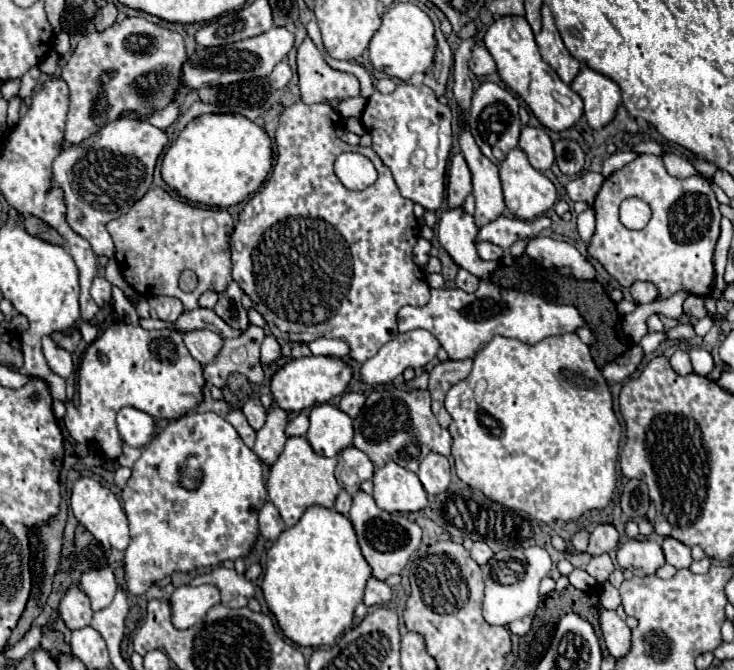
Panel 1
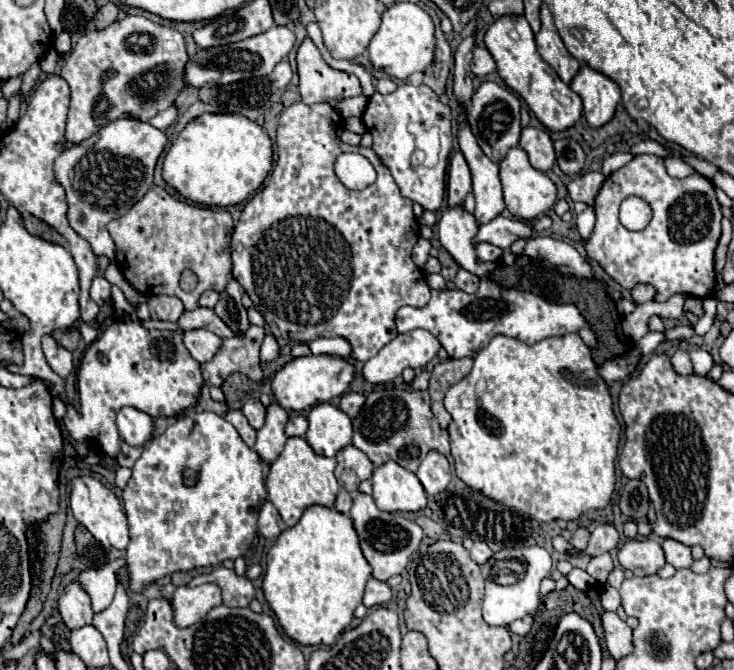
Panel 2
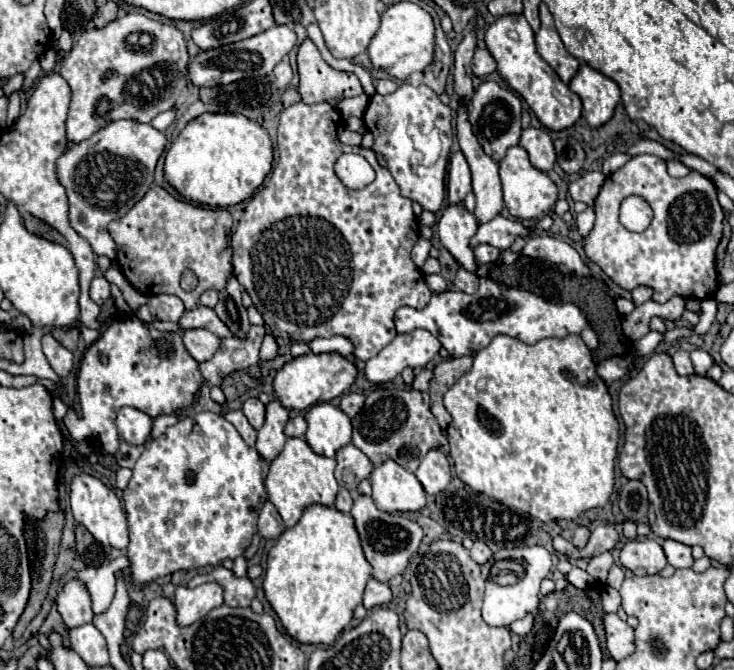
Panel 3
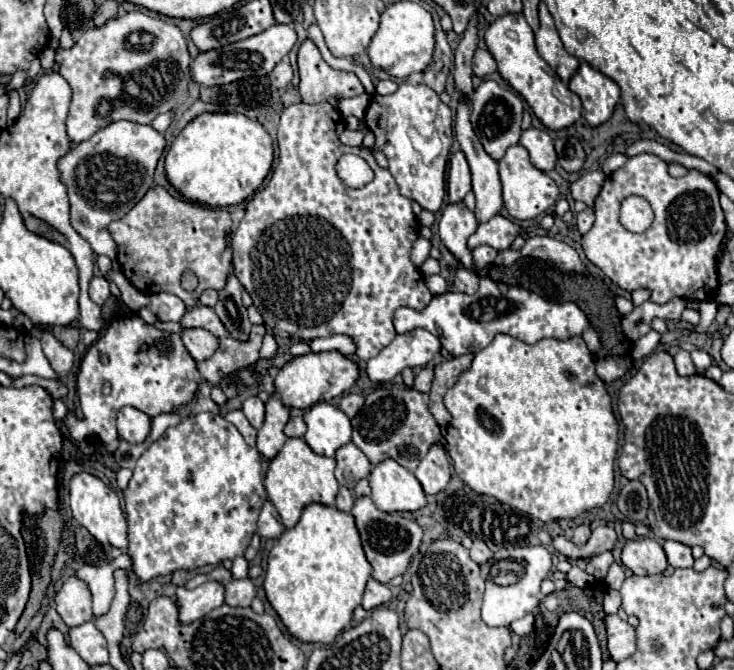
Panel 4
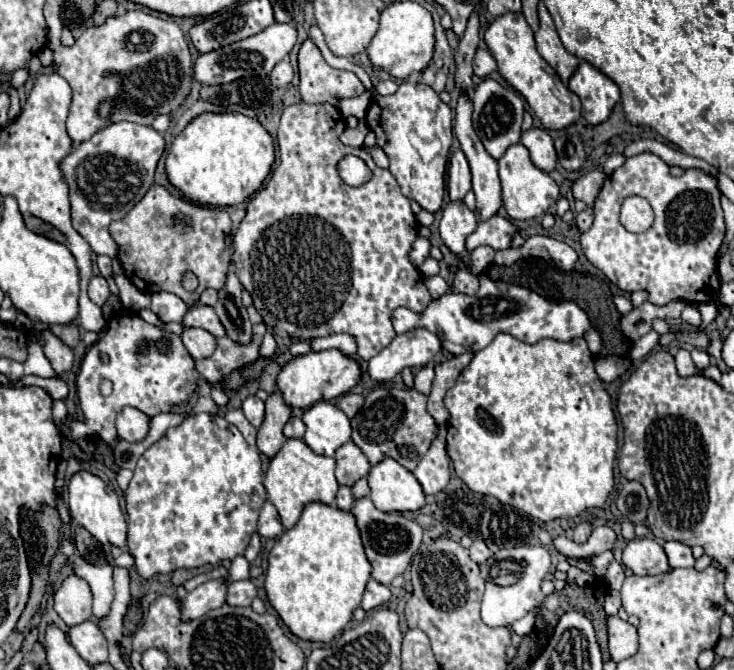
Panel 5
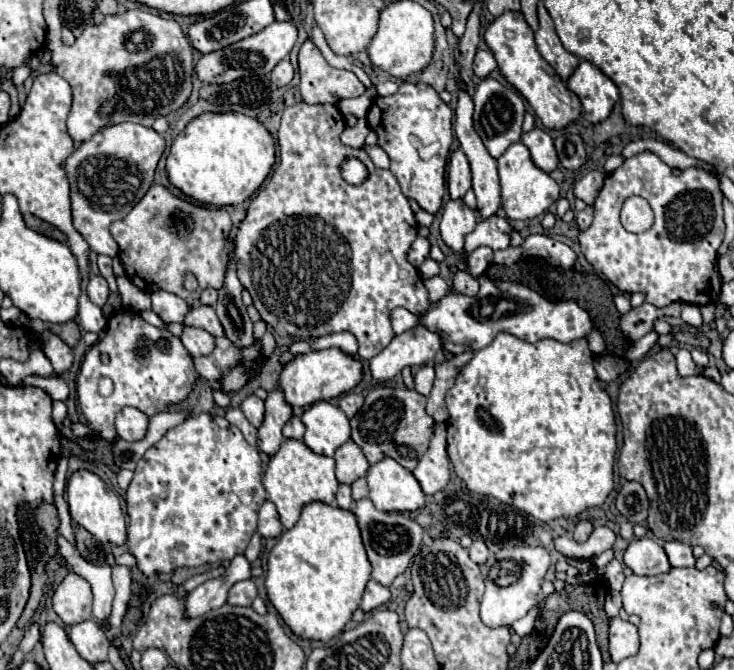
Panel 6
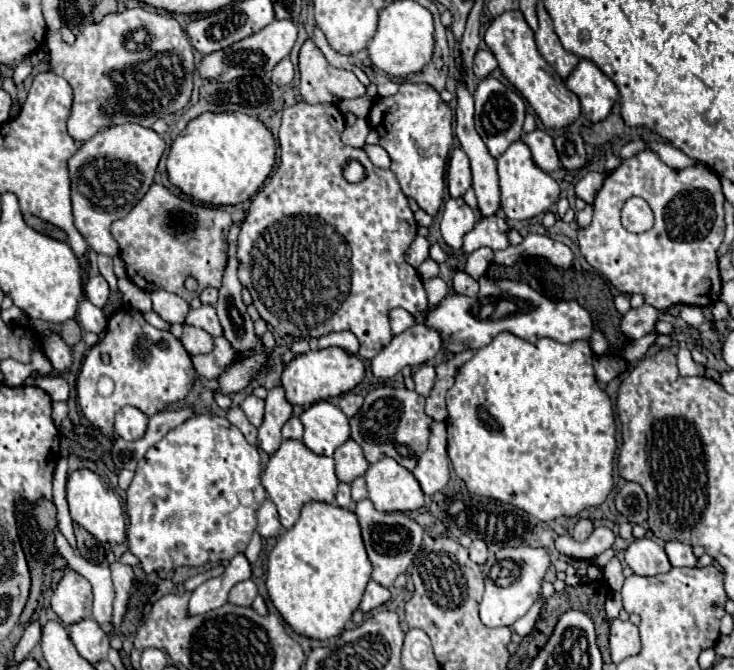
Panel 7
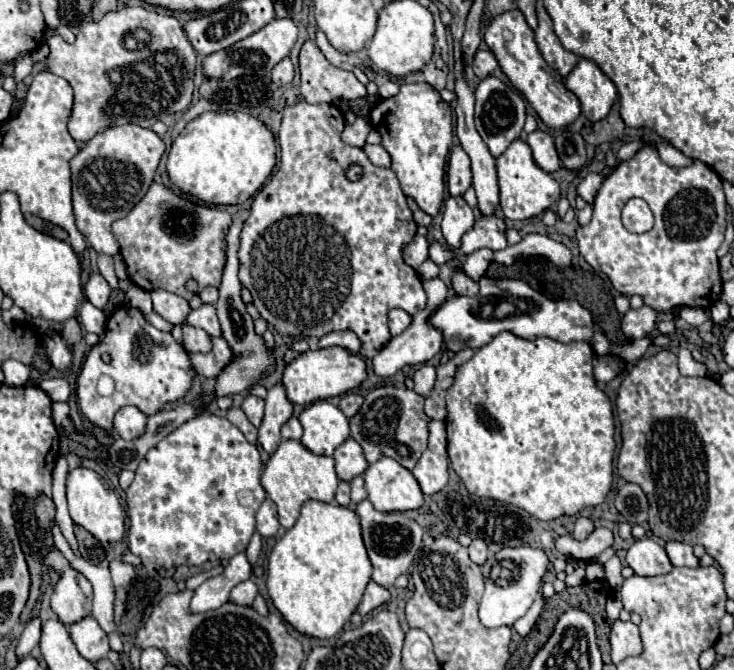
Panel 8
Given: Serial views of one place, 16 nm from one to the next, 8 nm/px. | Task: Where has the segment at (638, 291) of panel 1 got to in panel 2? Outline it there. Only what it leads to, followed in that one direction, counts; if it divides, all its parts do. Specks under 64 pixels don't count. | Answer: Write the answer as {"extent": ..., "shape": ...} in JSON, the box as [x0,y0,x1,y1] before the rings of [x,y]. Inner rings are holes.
{"extent":[630,284,654,304],"shape":[[[638,284],[630,290],[630,294],[632,294],[634,304],[644,304],[644,302],[650,302],[654,298],[654,288],[646,286],[646,284]]]}

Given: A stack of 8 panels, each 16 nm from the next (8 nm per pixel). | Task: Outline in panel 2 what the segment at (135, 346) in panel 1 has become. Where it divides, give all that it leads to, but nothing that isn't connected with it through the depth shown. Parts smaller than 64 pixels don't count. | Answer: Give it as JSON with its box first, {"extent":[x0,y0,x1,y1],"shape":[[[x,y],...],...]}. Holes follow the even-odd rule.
{"extent":[64,320,204,456],"shape":[[[118,320],[90,344],[78,370],[80,410],[68,406],[64,426],[78,442],[94,438],[108,456],[116,456],[116,412],[124,406],[138,408],[148,416],[176,416],[196,404],[204,384],[200,364],[182,344],[182,332],[146,330],[140,320]]]}

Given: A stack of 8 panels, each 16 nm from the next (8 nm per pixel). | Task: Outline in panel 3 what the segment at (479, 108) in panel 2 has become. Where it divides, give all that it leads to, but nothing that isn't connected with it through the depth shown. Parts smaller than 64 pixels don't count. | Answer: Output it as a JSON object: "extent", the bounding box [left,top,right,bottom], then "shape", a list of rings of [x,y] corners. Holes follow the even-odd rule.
{"extent":[470,80,522,162],"shape":[[[488,80],[488,82],[482,82],[476,92],[472,94],[472,100],[470,100],[470,124],[472,124],[472,130],[478,138],[478,142],[482,144],[484,152],[494,160],[498,162],[506,150],[510,146],[516,146],[518,140],[520,140],[520,120],[522,120],[522,102],[520,98],[510,90],[510,88],[502,88],[500,84]]]}

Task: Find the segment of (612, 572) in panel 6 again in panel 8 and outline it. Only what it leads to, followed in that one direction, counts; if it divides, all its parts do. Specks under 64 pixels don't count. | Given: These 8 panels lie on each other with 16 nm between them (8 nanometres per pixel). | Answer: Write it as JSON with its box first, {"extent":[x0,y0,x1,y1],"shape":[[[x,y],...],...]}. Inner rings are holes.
{"extent":[604,555,624,591],"shape":[[[614,555],[604,565],[605,567],[605,580],[609,583],[611,588],[619,591],[624,583],[624,578],[621,574],[622,563],[617,555]]]}

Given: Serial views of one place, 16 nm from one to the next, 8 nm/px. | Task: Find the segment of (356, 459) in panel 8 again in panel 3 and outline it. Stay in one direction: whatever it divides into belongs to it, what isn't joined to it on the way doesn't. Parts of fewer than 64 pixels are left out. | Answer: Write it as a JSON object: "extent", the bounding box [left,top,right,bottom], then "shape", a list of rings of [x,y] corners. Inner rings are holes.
{"extent":[336,444,372,492],"shape":[[[346,444],[336,452],[336,480],[340,486],[354,492],[356,484],[370,476],[372,462],[366,458],[362,450],[358,450],[354,444]]]}

